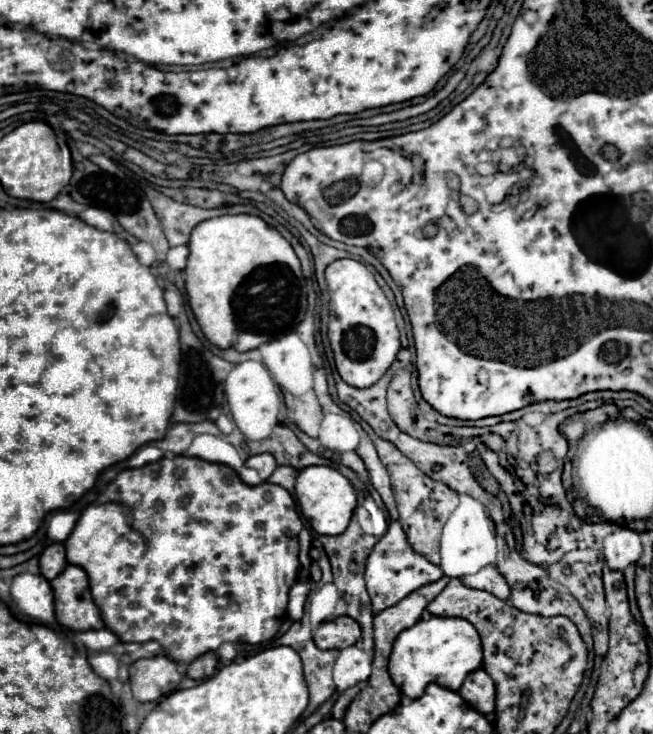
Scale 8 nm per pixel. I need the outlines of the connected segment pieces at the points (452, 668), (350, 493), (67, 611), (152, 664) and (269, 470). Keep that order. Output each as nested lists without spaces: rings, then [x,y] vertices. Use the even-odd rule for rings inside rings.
[[[430,617],[420,619],[416,625],[404,629],[394,643],[390,655],[390,677],[394,685],[410,699],[418,699],[426,685],[436,683],[440,687],[458,691],[464,677],[482,667],[482,645],[476,629],[458,617]]]
[[[306,467],[296,477],[296,499],[302,515],[310,521],[312,529],[320,535],[340,535],[356,507],[356,493],[350,481],[332,467]]]
[[[68,565],[56,579],[50,581],[50,585],[54,591],[56,619],[60,625],[72,631],[88,631],[104,627],[100,609],[96,609],[92,601],[84,569]]]
[[[166,655],[138,659],[130,665],[130,685],[136,701],[156,701],[176,689],[180,683],[176,663]]]
[[[270,453],[254,455],[254,457],[250,457],[250,459],[246,461],[246,465],[252,467],[252,469],[256,469],[256,471],[260,473],[262,481],[266,481],[266,479],[274,473],[274,469],[276,469],[276,461],[274,461],[274,457],[272,457]]]

